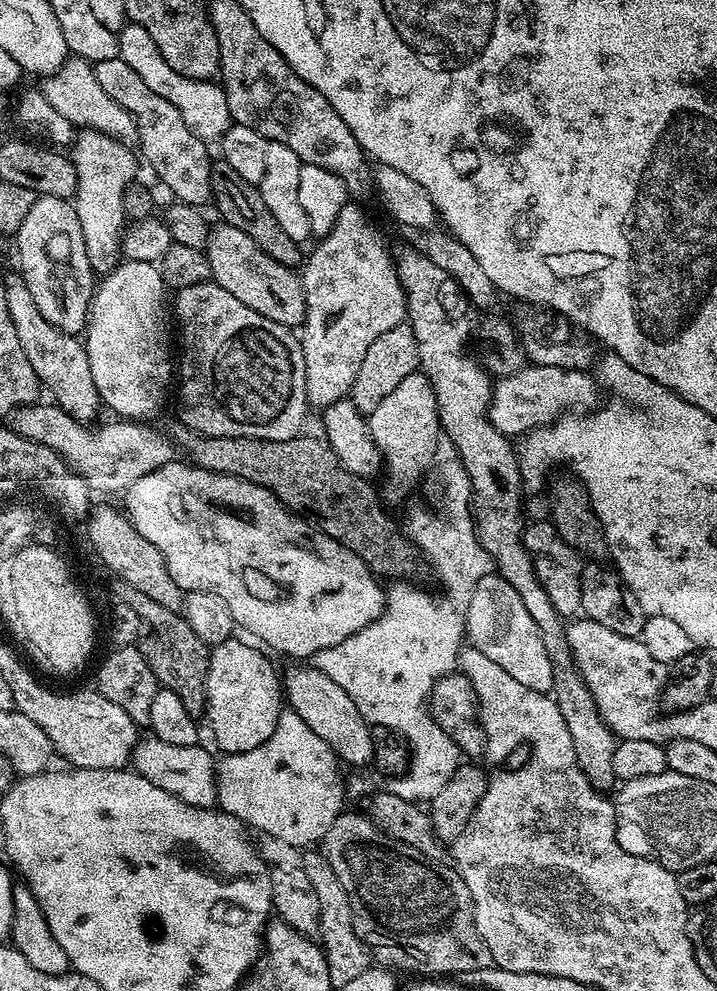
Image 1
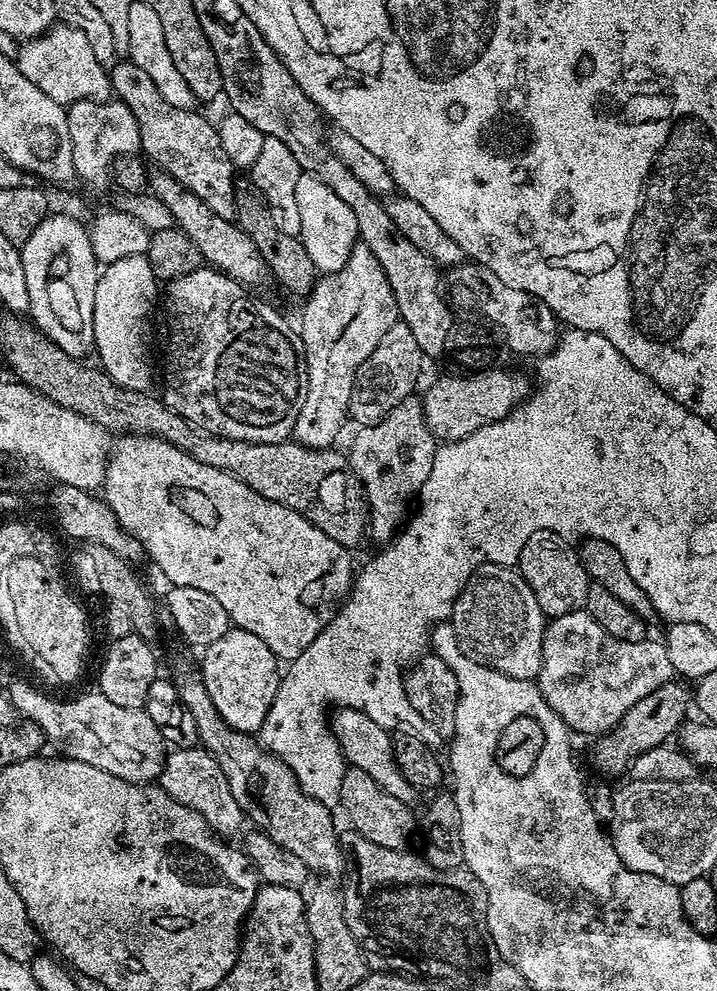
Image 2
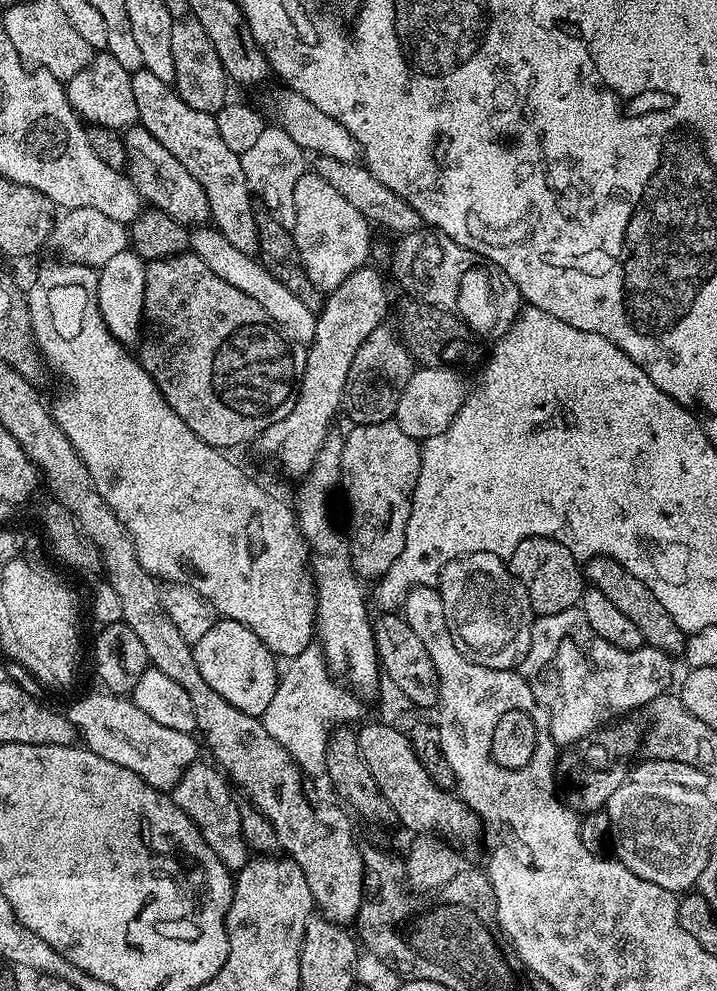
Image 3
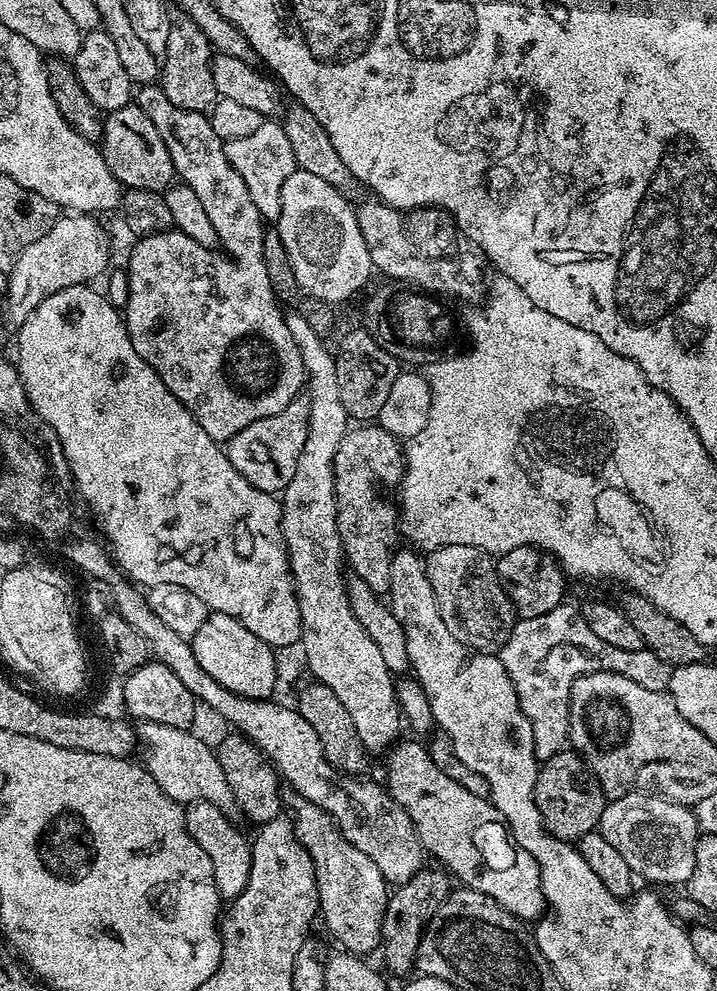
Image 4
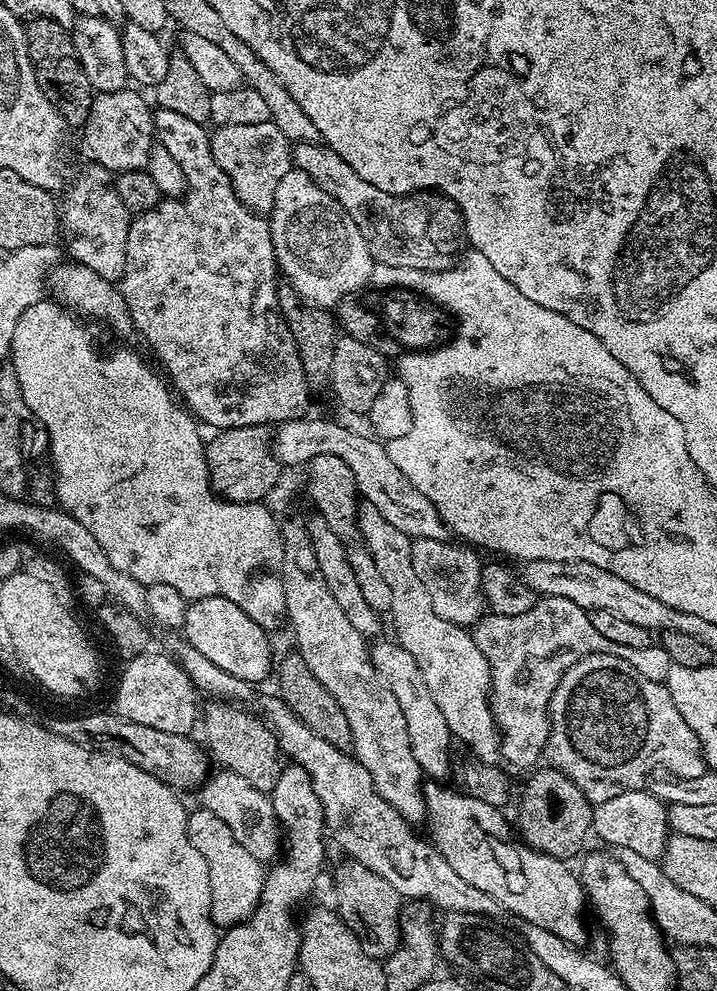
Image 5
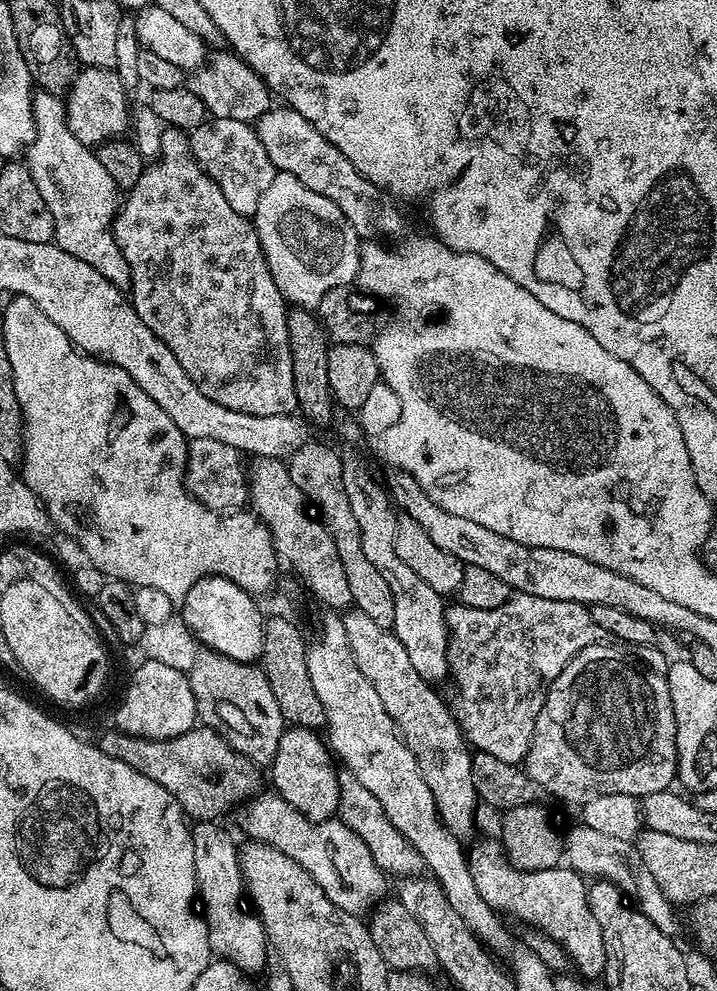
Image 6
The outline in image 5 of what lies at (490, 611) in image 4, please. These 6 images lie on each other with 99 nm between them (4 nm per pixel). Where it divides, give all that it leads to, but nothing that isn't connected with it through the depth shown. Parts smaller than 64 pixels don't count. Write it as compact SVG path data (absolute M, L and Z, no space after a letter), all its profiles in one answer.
M414 538L411 566L430 596L434 610L446 621L468 628L475 625L486 610L484 595L481 594L481 570L484 564L473 547L452 543L448 540Z

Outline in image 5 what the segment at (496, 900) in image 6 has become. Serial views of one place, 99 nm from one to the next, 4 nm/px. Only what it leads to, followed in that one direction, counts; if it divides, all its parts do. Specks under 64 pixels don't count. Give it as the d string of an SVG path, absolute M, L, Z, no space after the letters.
M444 782L423 785L426 829L431 843L436 845L442 858L454 866L458 878L478 886L478 890L486 890L490 898L502 902L505 913L512 915L513 912L513 917L534 922L573 946L586 943L586 897L579 875L573 869L571 872L565 861L535 852L517 838L509 817L507 820L501 809L448 786Z

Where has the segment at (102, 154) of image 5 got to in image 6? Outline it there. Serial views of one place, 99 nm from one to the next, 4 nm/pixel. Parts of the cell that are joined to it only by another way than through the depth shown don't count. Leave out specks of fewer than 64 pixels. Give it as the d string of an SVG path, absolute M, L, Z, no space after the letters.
M81 67L66 93L70 134L74 134L78 142L89 146L99 146L123 137L124 131L127 128L129 131L130 128L128 96L129 89L122 86L118 74L113 69Z

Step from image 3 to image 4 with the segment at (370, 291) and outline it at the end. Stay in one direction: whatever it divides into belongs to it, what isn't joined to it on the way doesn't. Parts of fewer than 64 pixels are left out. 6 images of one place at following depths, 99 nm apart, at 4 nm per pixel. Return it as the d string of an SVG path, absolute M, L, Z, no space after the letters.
M307 395L296 396L277 416L258 418L258 422L250 422L246 430L238 430L234 438L226 442L226 451L230 458L230 466L263 492L283 493L285 486L294 478L294 469L298 466L298 454L302 454L302 446L306 446L308 419L310 418L310 402Z

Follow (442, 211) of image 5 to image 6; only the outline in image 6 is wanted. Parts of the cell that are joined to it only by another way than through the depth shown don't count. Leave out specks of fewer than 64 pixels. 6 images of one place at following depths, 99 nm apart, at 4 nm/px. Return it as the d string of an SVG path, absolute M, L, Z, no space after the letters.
M273 106L254 121L254 127L276 171L294 174L298 182L310 186L310 190L322 194L322 198L330 198L330 202L346 214L346 222L354 226L357 236L388 238L384 236L396 236L403 230L404 216L400 213L401 205L396 197L358 174L350 158L346 158L338 146L326 142L326 138L322 138L306 118L302 118L302 114L287 106Z

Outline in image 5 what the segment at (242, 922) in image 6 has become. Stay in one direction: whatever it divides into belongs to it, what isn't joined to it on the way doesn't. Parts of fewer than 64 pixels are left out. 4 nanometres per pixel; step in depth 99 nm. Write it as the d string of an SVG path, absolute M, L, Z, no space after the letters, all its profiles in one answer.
M196 806L189 811L186 822L186 834L190 842L206 858L210 870L210 902L212 903L212 921L216 923L217 929L227 930L235 924L241 924L247 920L258 906L260 895L264 889L264 878L266 875L265 865L254 854L249 854L244 847L234 838L230 826L222 822L210 810Z

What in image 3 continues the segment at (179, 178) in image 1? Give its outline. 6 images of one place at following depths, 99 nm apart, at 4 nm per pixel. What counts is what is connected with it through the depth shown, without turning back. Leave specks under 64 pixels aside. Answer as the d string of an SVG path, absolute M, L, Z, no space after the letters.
M145 68L132 73L132 85L134 102L138 102L138 123L150 130L150 134L154 134L154 138L158 138L158 142L162 142L162 146L166 146L166 150L170 150L170 154L174 154L174 158L190 170L202 190L206 190L212 211L211 223L231 244L238 246L238 250L247 252L258 249L257 211L252 208L254 197L248 191L240 153L230 150L230 146L222 142L215 115L186 106L186 102L176 95L172 84L162 82L162 78L150 74L150 70Z

